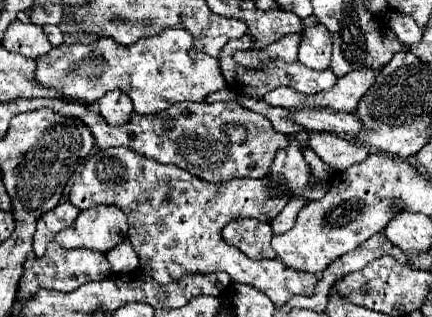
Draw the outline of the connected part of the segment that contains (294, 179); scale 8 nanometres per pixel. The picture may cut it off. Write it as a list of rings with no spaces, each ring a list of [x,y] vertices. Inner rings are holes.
[[[291,138],[291,144],[287,146],[287,150],[277,152],[271,164],[269,176],[283,176],[283,180],[291,184],[291,194],[301,194],[307,200],[315,200],[315,198],[319,200],[329,190],[329,184],[311,186],[309,164],[303,160],[301,146],[295,138]]]

